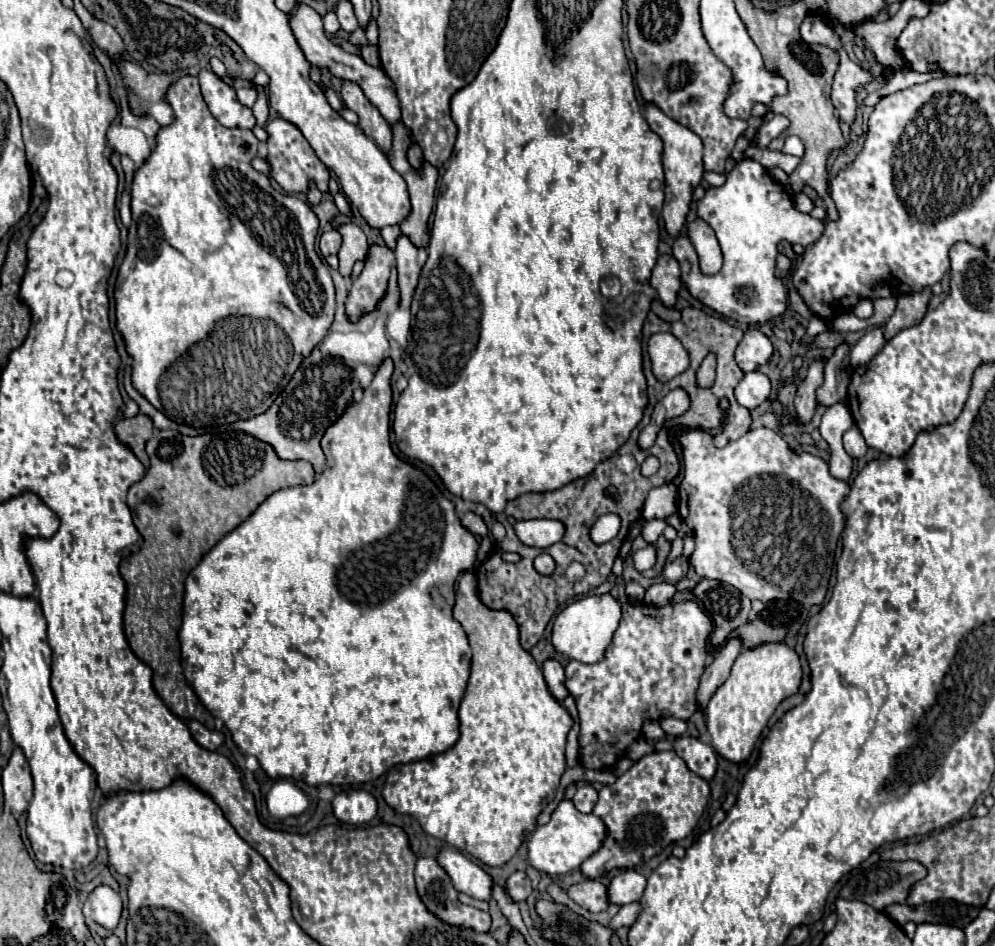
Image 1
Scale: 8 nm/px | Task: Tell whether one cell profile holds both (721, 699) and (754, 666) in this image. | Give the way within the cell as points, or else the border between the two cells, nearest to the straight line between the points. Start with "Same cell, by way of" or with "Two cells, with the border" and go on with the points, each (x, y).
Same cell, by way of (720, 696), (728, 686)

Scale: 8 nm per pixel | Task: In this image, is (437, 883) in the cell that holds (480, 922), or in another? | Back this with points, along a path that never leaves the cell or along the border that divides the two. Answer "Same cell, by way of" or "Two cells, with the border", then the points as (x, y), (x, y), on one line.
Same cell, by way of (461, 917)

